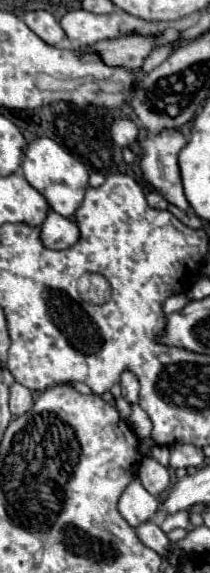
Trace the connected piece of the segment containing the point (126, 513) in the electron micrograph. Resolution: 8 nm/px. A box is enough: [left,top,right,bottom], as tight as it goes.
[117,477,159,527]

